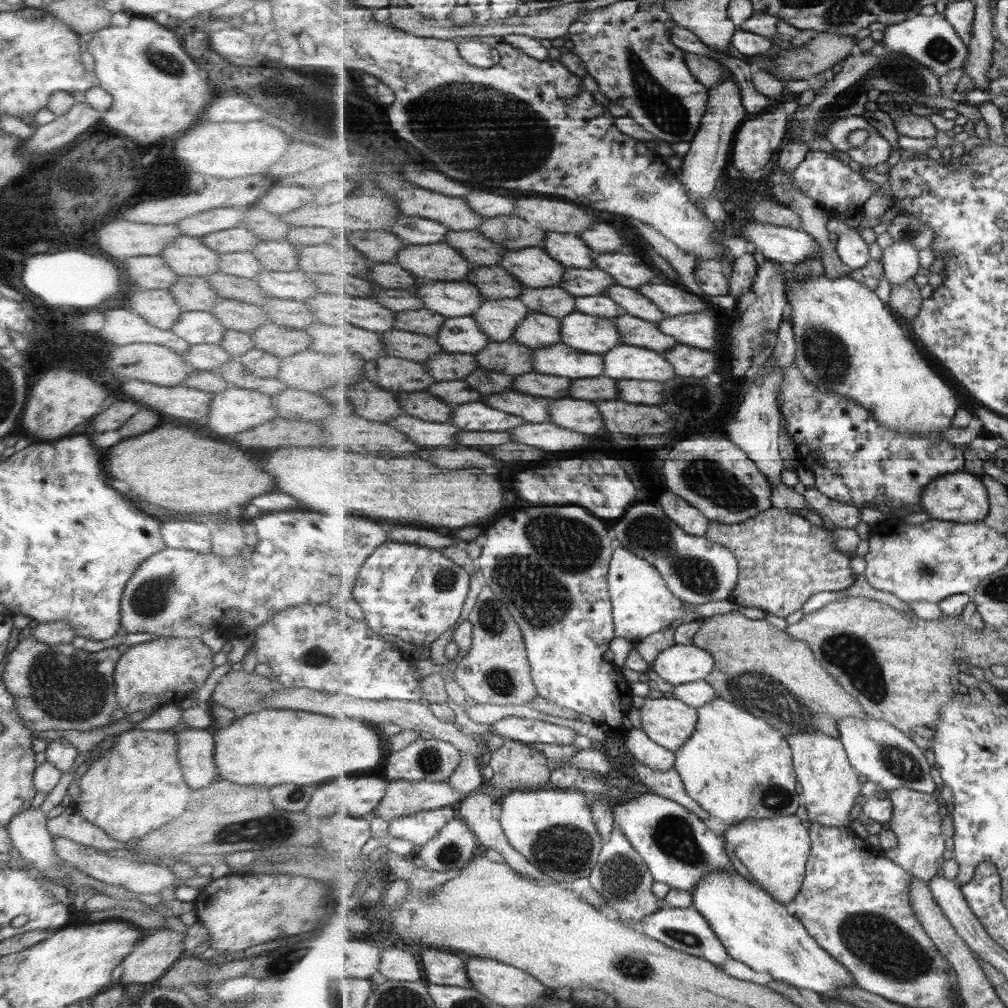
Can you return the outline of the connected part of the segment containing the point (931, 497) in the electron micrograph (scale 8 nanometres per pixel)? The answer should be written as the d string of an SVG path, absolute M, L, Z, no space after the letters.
M965 469L963 472L955 472L932 480L923 491L921 503L931 518L967 524L972 521L984 521L990 514L991 501L982 476L971 474Z

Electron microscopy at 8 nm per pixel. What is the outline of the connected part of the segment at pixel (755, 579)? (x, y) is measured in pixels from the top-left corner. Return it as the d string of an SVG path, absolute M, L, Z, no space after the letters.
M770 508L741 524L723 524L710 521L710 530L706 537L713 542L730 548L741 567L737 586L732 600L742 606L755 606L765 613L787 618L819 592L843 591L855 584L856 572L852 567L852 555L842 551L837 545L831 531L813 524L798 512L789 509Z

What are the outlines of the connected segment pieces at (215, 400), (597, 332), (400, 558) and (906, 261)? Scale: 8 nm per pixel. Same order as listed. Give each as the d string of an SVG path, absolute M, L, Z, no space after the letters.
M228 388L211 394L204 421L213 434L231 436L277 417L270 396L244 388Z
M574 312L561 320L561 340L583 352L605 354L622 342L622 334L615 320Z
M387 542L383 544L383 548L377 548L377 552L371 556L371 560L367 560L367 564L363 566L363 572L360 572L359 584L356 583L355 590L349 594L349 596L339 596L339 598L347 598L351 602L359 602L361 608L367 612L367 624L371 624L371 630L377 632L377 634L389 634L391 639L397 640L405 647L409 646L430 646L436 640L439 640L443 634L448 630L451 630L453 624L459 620L459 616L463 614L463 604L465 604L465 598L469 594L469 586L471 586L471 575L459 564L455 564L451 558L447 558L445 554L441 554L441 551L437 551L432 548L423 548L423 545L417 546L417 544L401 544L401 542Z
M902 240L883 251L884 276L889 284L903 284L919 274L920 250L910 240Z

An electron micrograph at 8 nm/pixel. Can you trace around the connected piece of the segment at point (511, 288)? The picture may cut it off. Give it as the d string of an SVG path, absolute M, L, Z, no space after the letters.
M474 266L467 275L467 281L473 283L485 299L501 300L504 298L518 298L525 286L510 272L502 267Z

